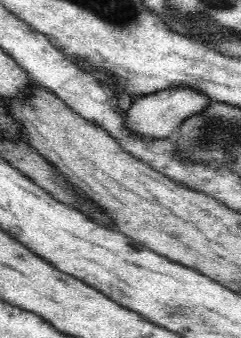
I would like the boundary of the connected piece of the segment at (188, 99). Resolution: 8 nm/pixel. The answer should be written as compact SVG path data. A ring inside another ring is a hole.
M168 88L162 92L151 93L138 97L121 119L121 127L125 137L131 137L139 143L150 143L152 140L170 138L177 126L190 114L197 113L200 105L210 103L210 98L202 92L192 91L192 88Z

